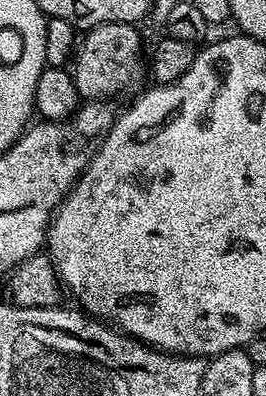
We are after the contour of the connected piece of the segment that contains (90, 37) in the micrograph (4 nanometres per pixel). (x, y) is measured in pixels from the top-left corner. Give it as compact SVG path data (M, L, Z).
M107 23L106 25L96 25L85 33L83 49L75 53L75 60L71 65L75 87L82 98L90 101L114 99L113 97L119 96L120 93L131 92L141 80L146 80L147 65L143 60L143 53L141 57L141 37L137 34L137 29L136 24Z

